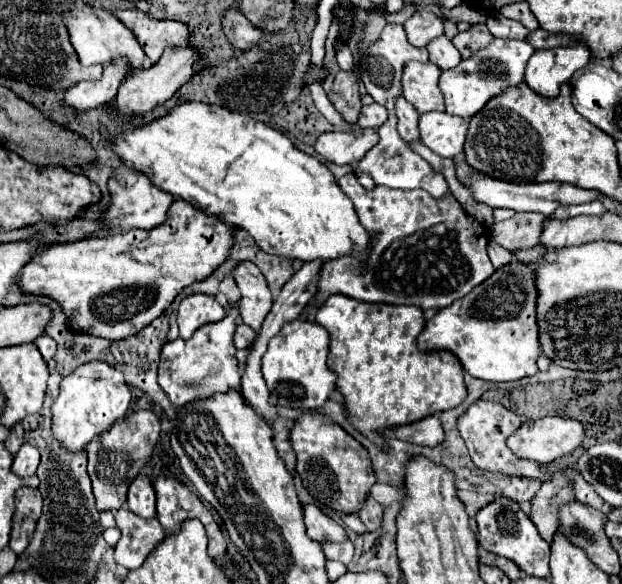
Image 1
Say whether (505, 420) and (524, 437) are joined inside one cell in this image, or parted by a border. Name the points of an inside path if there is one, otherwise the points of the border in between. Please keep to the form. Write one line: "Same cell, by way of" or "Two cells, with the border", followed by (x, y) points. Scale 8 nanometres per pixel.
Two cells, with the border (523, 422), (522, 426), (508, 437), (508, 447), (516, 457), (536, 461), (536, 463), (544, 466)

